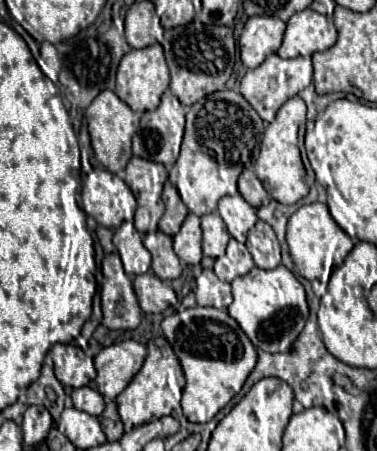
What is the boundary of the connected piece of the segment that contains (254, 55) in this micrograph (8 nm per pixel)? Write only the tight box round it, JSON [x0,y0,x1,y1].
[239,17,285,69]

